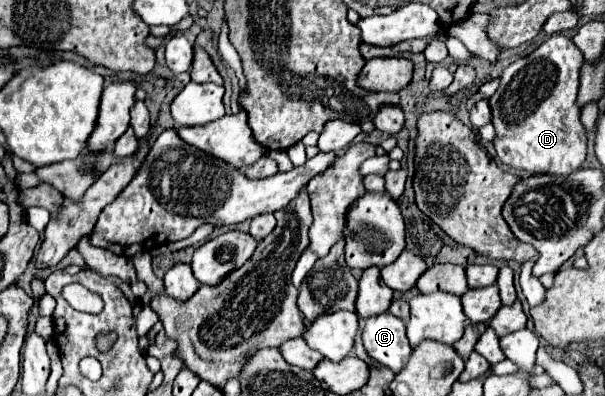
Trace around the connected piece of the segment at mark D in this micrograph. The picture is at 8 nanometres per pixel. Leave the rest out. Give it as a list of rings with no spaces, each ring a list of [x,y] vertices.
[[[552,35],[534,53],[516,59],[502,71],[500,85],[490,97],[490,109],[496,131],[494,147],[504,165],[542,175],[570,175],[582,167],[586,159],[586,129],[580,121],[580,107],[576,101],[580,87],[580,67],[582,51],[578,51],[574,41],[564,35]]]

